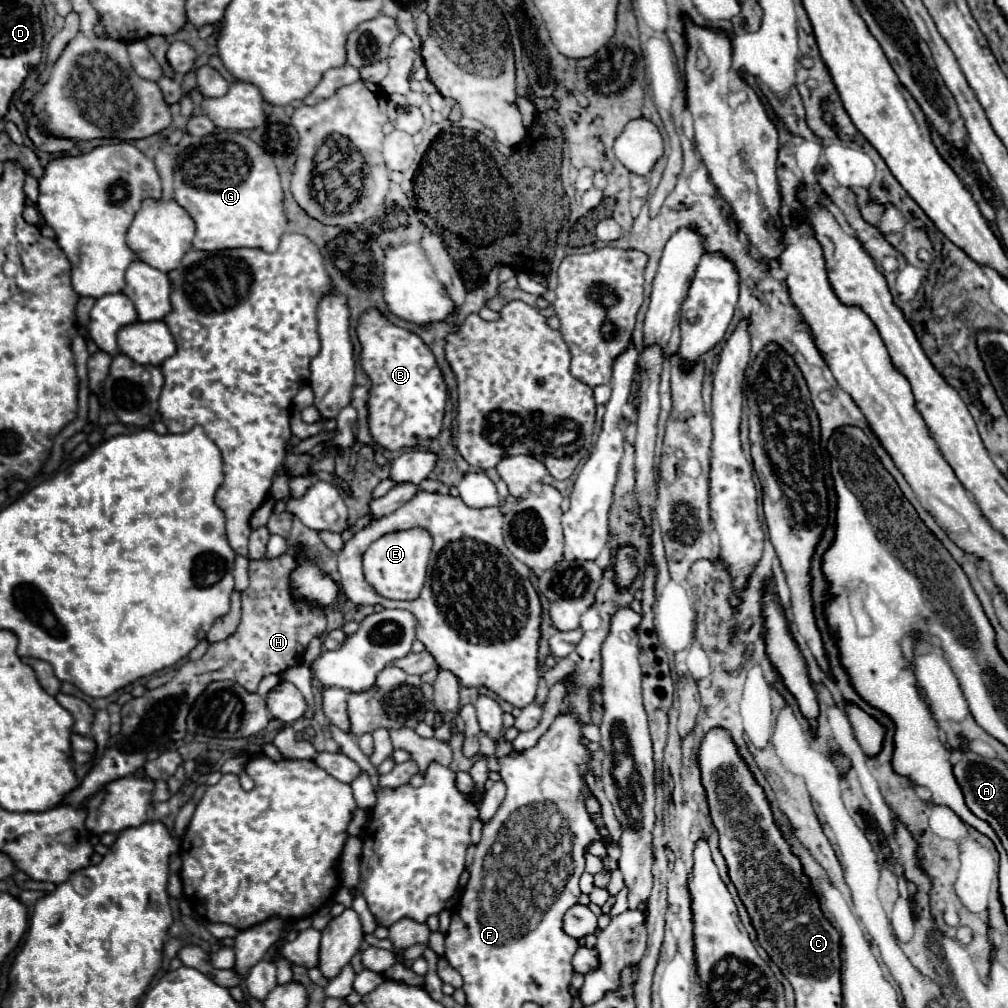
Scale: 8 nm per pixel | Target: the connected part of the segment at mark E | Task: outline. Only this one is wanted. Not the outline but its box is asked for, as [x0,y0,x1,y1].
[362,528,432,600]

